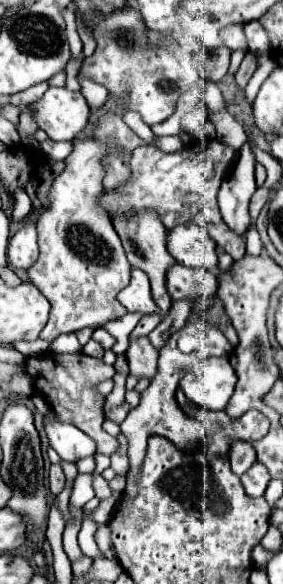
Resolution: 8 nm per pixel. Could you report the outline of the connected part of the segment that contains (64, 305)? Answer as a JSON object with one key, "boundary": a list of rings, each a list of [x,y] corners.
{"boundary":[[[93,136],[77,138],[73,144],[73,152],[65,158],[65,170],[51,186],[51,206],[37,218],[41,252],[39,260],[27,270],[31,282],[51,302],[49,322],[39,336],[49,342],[65,332],[101,328],[111,318],[127,314],[117,294],[129,284],[131,264],[107,212],[97,200],[97,194],[103,192],[103,156],[111,156],[111,144],[99,144]]]}

